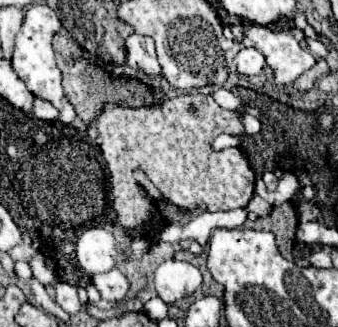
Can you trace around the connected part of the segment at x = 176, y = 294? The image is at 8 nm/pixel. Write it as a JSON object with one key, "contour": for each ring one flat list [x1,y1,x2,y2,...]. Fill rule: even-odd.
{"contour":[[165,261,157,267,153,285,157,295,167,303,173,305,177,299,191,295,201,285,201,273,187,261]]}

